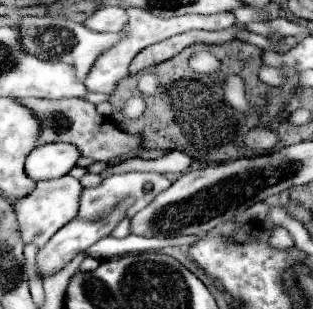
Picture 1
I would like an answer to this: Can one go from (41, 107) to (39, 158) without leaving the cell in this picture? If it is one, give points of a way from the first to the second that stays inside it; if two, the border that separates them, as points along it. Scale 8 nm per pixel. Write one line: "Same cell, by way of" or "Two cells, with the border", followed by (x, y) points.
Two cells, with the border (38, 145), (48, 143), (73, 144), (73, 146), (76, 146), (78, 148), (80, 156)

